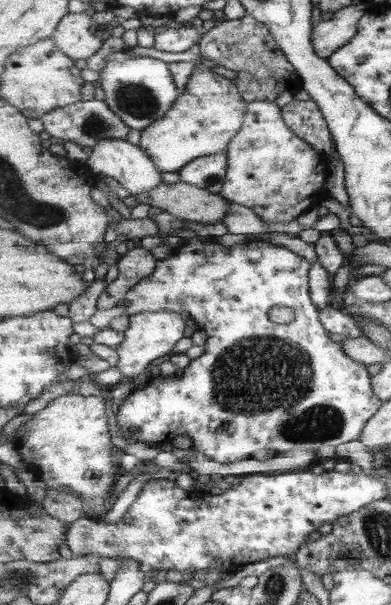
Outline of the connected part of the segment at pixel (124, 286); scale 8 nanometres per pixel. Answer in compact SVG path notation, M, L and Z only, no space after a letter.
M136 247L122 256L118 262L118 276L106 287L98 299L98 310L110 310L120 304L131 288L148 278L156 270L159 259L146 248Z

